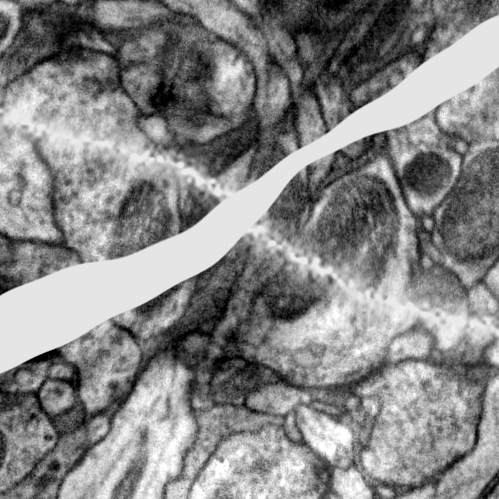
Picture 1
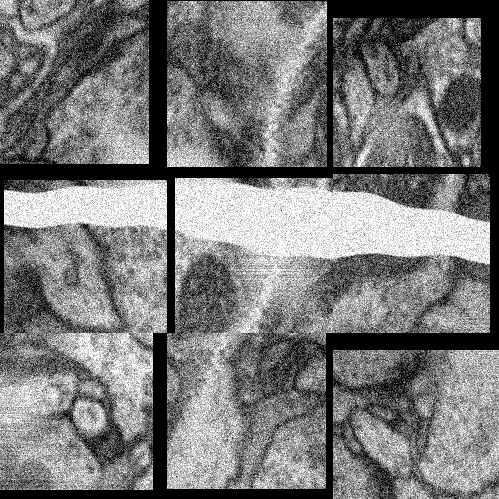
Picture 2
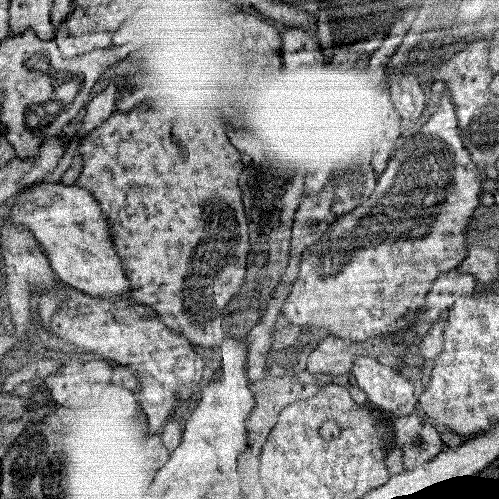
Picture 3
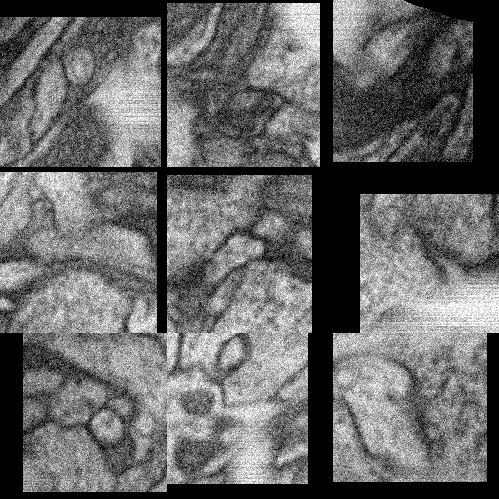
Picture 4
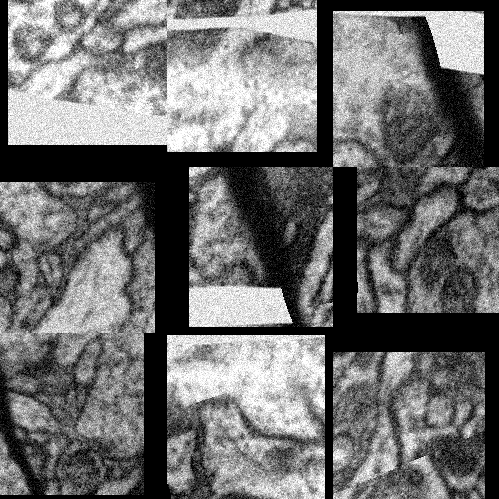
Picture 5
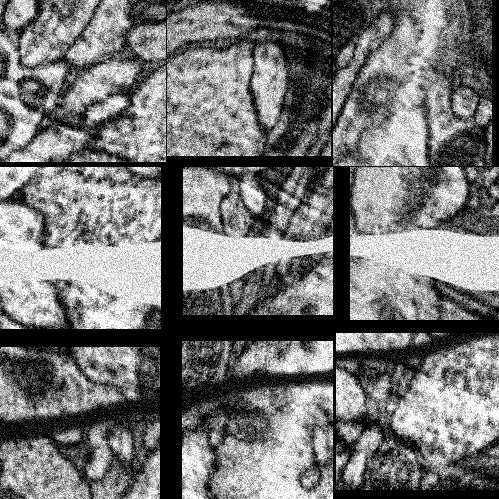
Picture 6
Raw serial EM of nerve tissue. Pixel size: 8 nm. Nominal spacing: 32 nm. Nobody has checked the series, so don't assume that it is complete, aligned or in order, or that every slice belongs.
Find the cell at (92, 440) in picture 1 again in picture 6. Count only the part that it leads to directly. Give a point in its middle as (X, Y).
(122, 442)

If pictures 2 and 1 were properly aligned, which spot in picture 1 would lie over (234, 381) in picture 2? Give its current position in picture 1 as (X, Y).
(186, 384)

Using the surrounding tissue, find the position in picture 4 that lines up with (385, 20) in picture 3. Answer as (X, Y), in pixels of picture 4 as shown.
(380, 128)

